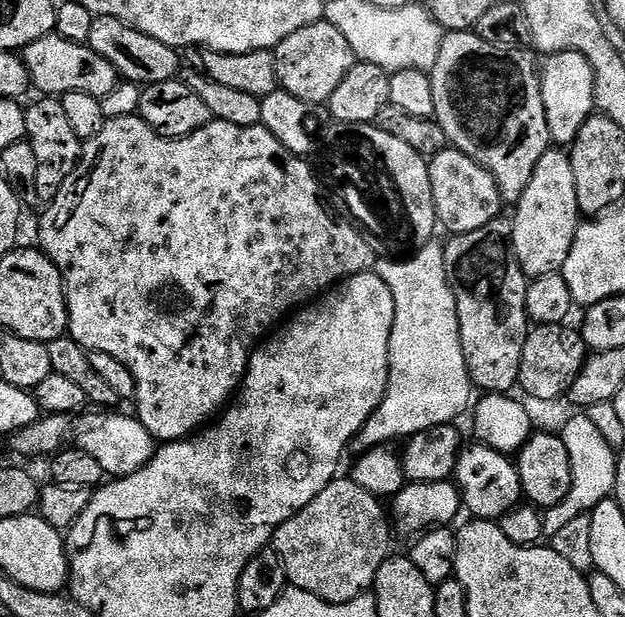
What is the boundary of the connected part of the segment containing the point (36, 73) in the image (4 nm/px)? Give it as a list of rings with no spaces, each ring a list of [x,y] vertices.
[[[53,35],[30,43],[23,49],[22,56],[32,80],[31,88],[41,89],[41,94],[63,95],[70,91],[82,91],[86,95],[108,99],[116,89],[116,68],[106,59],[102,59],[89,45],[70,43],[68,39]]]

